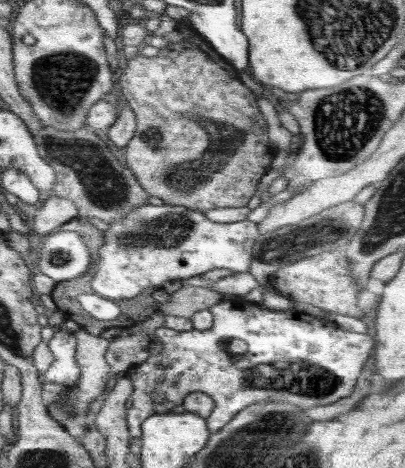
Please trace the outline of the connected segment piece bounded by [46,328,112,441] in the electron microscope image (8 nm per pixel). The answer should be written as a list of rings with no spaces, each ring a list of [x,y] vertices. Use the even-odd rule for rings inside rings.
[[[82,328],[74,332],[74,334],[77,339],[76,363],[80,367],[78,384],[69,386],[64,391],[65,393],[61,394],[61,400],[59,398],[55,402],[50,402],[46,410],[50,417],[79,441],[86,433],[86,430],[90,428],[90,422],[87,420],[89,404],[106,390],[106,384],[110,380],[112,372],[105,358],[105,352],[110,345],[110,341],[101,336],[93,336]]]

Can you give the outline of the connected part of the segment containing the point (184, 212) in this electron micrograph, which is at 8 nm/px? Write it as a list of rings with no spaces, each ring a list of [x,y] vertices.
[[[145,204],[134,210],[119,222],[110,225],[104,232],[103,244],[98,248],[95,264],[98,271],[90,282],[93,291],[110,300],[134,298],[145,288],[160,288],[162,282],[184,280],[205,274],[214,268],[226,268],[234,273],[246,273],[251,264],[252,245],[259,238],[258,223],[244,220],[218,224],[204,217],[204,213],[187,208],[186,206],[162,206]]]

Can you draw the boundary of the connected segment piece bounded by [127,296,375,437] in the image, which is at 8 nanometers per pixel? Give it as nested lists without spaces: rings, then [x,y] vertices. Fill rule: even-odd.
[[[240,296],[232,298],[224,298],[218,304],[214,304],[209,308],[209,311],[213,314],[213,325],[208,330],[196,330],[192,329],[190,331],[176,331],[174,329],[168,328],[167,326],[160,327],[156,329],[154,334],[162,342],[162,350],[160,354],[156,356],[150,356],[142,362],[142,364],[135,365],[130,373],[127,375],[132,381],[132,386],[134,390],[129,398],[128,412],[127,412],[127,427],[129,430],[130,437],[140,437],[142,436],[142,422],[146,420],[150,415],[164,414],[182,404],[183,400],[188,396],[188,394],[193,392],[203,392],[211,396],[215,402],[215,407],[212,409],[210,416],[206,417],[206,426],[210,433],[215,433],[220,430],[222,426],[226,426],[234,415],[238,414],[242,409],[253,405],[256,402],[266,401],[266,399],[272,399],[277,401],[284,401],[290,404],[294,404],[304,410],[312,408],[315,406],[324,406],[325,404],[334,403],[340,398],[346,398],[352,394],[352,390],[358,382],[360,373],[362,372],[362,367],[366,364],[370,353],[373,352],[372,349],[375,345],[375,340],[372,338],[372,332],[358,334],[358,332],[350,332],[350,330],[344,330],[340,326],[336,326],[334,322],[328,322],[323,318],[314,317],[306,313],[301,313],[295,308],[286,309],[285,311],[274,311],[262,306],[262,304],[250,303],[245,301]],[[156,392],[162,392],[164,398],[162,400],[156,400],[158,396],[152,396]]]

